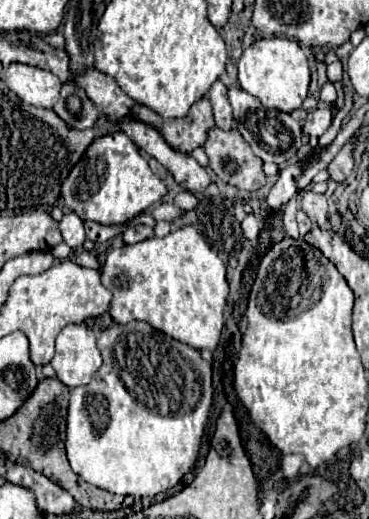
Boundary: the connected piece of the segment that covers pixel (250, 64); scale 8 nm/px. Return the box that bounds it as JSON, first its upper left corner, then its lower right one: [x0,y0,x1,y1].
[239,38,309,112]

